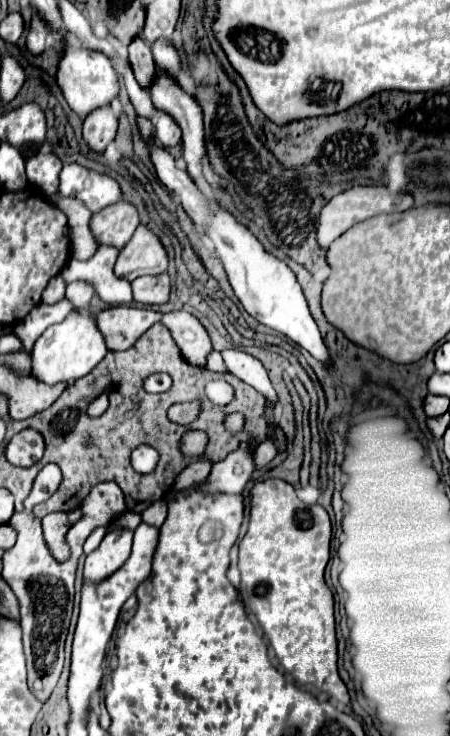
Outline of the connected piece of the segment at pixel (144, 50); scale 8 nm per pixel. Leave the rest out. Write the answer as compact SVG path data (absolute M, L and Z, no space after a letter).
M135 36L129 44L129 62L141 88L147 88L147 80L151 80L151 72L155 72L155 62L151 56L151 48L141 36Z

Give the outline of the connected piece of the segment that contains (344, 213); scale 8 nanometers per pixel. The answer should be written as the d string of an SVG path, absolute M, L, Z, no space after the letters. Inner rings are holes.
M363 186L363 188L351 188L335 198L331 198L323 210L319 212L319 218L317 218L317 244L321 248L327 248L335 238L339 238L343 232L347 232L353 224L359 224L367 218L373 218L377 214L393 214L393 212L403 212L407 208L413 206L413 198L403 194L397 198L383 186Z

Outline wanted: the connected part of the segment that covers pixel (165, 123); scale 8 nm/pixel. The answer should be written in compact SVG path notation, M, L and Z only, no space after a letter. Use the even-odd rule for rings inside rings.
M157 114L155 118L155 128L157 128L157 140L167 146L173 148L179 144L179 128L175 128L175 122L169 116Z

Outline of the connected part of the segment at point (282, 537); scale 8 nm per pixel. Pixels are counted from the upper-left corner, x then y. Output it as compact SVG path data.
M259 480L249 490L249 528L239 542L239 570L241 570L241 600L255 614L261 624L269 646L275 650L279 664L289 672L299 684L311 686L325 692L331 700L341 706L349 704L349 694L345 684L337 674L337 638L335 638L335 618L333 618L333 594L325 584L323 572L329 560L329 540L331 522L329 514L321 504L303 504L291 484L285 480Z

